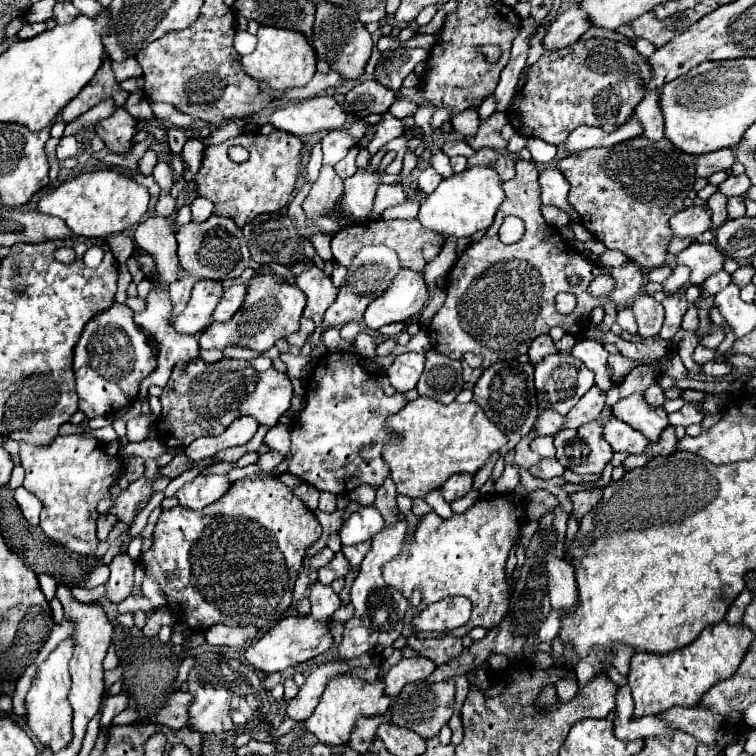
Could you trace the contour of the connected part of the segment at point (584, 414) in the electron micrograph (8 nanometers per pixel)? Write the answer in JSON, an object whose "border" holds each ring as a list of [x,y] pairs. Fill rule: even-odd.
{"border":[[[592,386],[582,400],[564,416],[564,428],[580,428],[580,424],[586,424],[588,420],[594,420],[602,408],[604,408],[606,396],[600,392],[598,386]]]}

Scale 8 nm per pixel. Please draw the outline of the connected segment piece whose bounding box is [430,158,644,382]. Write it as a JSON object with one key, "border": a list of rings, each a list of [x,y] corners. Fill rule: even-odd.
{"border":[[[516,160],[516,176],[508,182],[502,184],[504,188],[504,202],[500,204],[494,224],[486,230],[486,234],[480,238],[480,242],[470,244],[468,250],[456,260],[456,264],[452,266],[452,270],[446,276],[446,302],[444,306],[438,310],[438,314],[432,318],[430,322],[430,338],[432,338],[432,348],[452,360],[460,360],[464,352],[474,352],[478,356],[482,356],[482,368],[468,368],[468,364],[462,362],[462,378],[466,382],[476,382],[478,376],[482,374],[484,368],[488,368],[492,362],[496,360],[512,360],[514,356],[522,356],[528,352],[532,340],[540,334],[548,334],[550,328],[560,326],[564,328],[568,334],[572,334],[574,338],[584,338],[586,330],[588,330],[588,316],[596,306],[604,306],[610,298],[622,308],[630,306],[634,302],[634,298],[642,292],[644,286],[644,278],[640,268],[634,262],[628,262],[620,268],[604,268],[596,262],[588,262],[582,254],[578,254],[572,246],[566,244],[566,240],[558,234],[556,228],[552,228],[550,224],[546,224],[546,220],[542,218],[540,212],[540,190],[538,190],[538,170],[534,166],[534,162],[526,162],[526,160]],[[514,214],[518,218],[522,218],[526,222],[526,232],[524,236],[516,242],[516,244],[502,244],[498,240],[498,228],[502,224],[502,220]],[[570,274],[578,274],[582,276],[582,282],[578,286],[570,286],[568,284],[568,276]],[[600,274],[608,274],[614,278],[616,286],[614,286],[614,296],[610,298],[594,298],[588,294],[588,286],[590,282],[600,276]],[[560,292],[572,292],[574,296],[578,296],[578,304],[572,310],[572,314],[558,314],[556,310],[556,296]]]}

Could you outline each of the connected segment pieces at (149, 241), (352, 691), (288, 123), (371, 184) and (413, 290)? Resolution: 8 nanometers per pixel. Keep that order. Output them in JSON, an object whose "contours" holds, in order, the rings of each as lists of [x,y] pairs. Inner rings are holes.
{"contours":[[[[152,214],[134,232],[134,242],[154,258],[158,284],[164,284],[164,288],[168,288],[180,272],[176,256],[176,236],[172,224],[174,224],[172,218]]],[[[336,676],[328,682],[316,710],[306,720],[306,728],[324,744],[328,746],[344,746],[350,740],[350,734],[356,726],[358,718],[370,718],[370,716],[382,716],[388,712],[390,698],[384,694],[384,682],[376,680],[372,684],[366,684],[362,680],[354,680],[352,676]]],[[[316,96],[304,102],[290,102],[270,114],[270,124],[276,130],[284,130],[294,136],[344,128],[346,120],[348,112],[332,96]]],[[[358,170],[354,176],[344,180],[344,198],[340,204],[340,212],[352,214],[356,220],[368,218],[374,206],[374,194],[380,184],[380,174],[370,170]]],[[[402,268],[390,288],[366,308],[364,322],[372,330],[378,330],[384,324],[404,322],[420,314],[426,300],[428,288],[422,274]]]]}

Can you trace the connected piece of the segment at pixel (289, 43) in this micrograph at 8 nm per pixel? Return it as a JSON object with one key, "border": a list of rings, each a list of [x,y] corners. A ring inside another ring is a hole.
{"border":[[[260,26],[258,30],[258,46],[252,54],[242,56],[242,70],[254,80],[264,80],[272,90],[288,90],[306,86],[316,74],[316,52],[314,46],[300,36],[298,32],[288,32],[286,28]]]}

